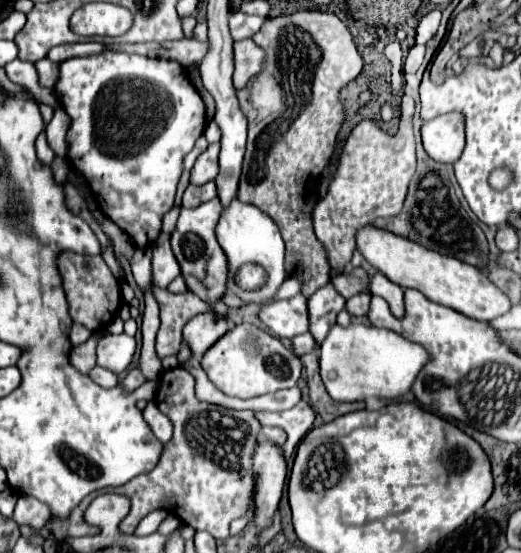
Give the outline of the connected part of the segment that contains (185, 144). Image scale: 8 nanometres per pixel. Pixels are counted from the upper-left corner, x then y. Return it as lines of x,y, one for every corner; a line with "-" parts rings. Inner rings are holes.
106,51
96,57
62,61
54,91
72,121
68,131
68,157
76,171
86,177
102,213
126,231
138,249
152,247
160,235
162,215
174,205
182,159
194,147
206,125
206,107
198,89
188,79
186,69
176,61

